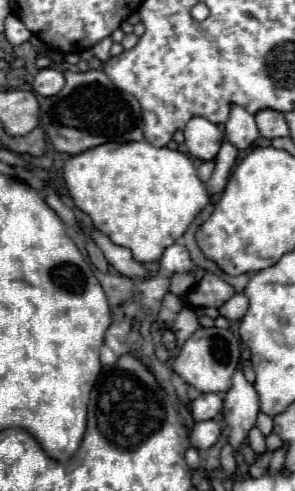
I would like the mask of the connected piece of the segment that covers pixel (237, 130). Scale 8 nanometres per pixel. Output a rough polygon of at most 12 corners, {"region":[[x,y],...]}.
{"region":[[232,106],[226,140],[246,150],[258,138],[256,118]]}

